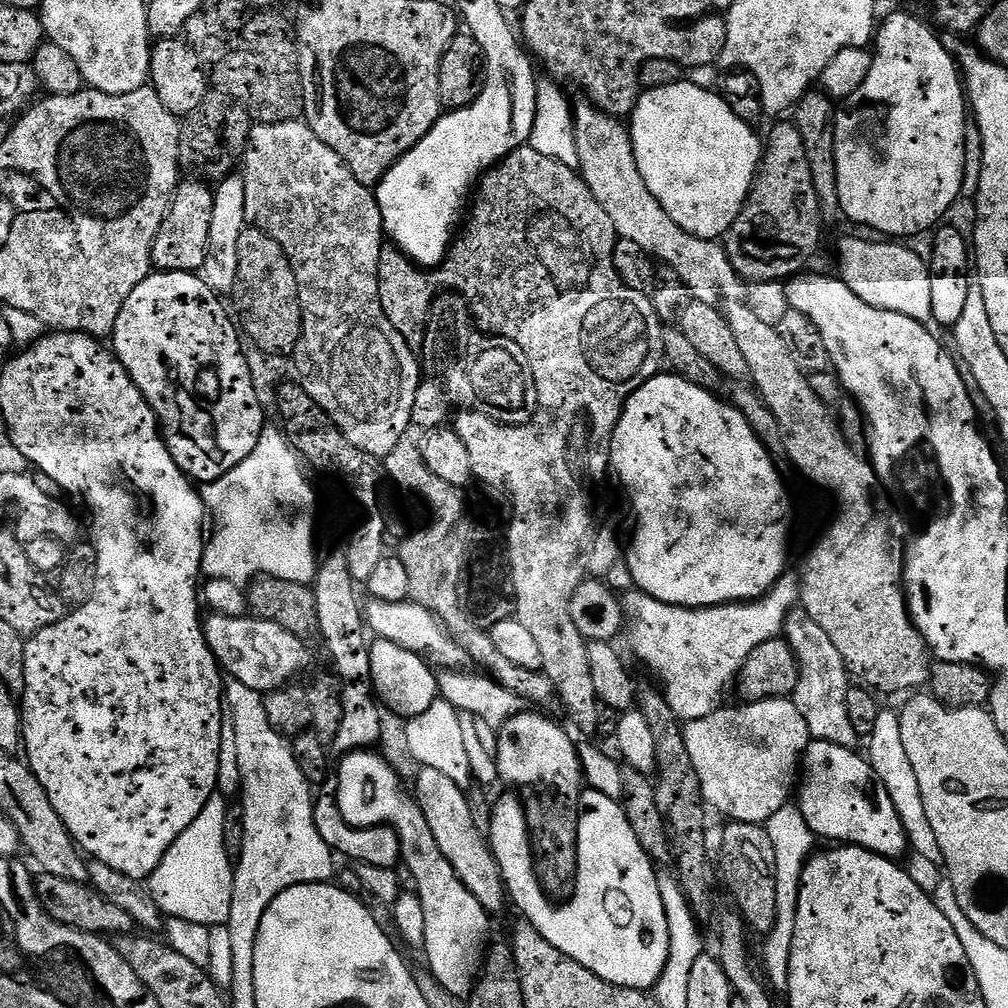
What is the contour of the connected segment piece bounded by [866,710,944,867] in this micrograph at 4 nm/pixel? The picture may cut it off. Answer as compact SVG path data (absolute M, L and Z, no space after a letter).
M880 711L878 722L866 738L866 744L868 744L866 759L871 764L874 774L882 782L882 786L886 786L886 794L890 794L890 802L894 802L894 810L898 810L898 818L902 818L902 826L907 830L911 851L941 867L944 861L942 850L926 818L926 806L922 806L918 778L914 775L914 766L910 766L910 757L906 755L906 745L902 742L899 715L895 711Z

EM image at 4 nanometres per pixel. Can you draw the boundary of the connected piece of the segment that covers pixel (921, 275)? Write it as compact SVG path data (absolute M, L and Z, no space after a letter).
M848 236L840 244L839 279L852 293L878 310L890 310L894 314L906 314L906 318L923 321L928 307L930 286L929 265L916 252L903 248L903 243L891 242L875 245Z

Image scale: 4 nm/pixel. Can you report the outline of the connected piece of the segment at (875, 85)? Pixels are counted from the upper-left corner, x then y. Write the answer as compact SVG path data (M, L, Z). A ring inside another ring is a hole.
M896 12L893 16L883 17L882 23L877 27L874 33L874 51L872 52L872 65L870 66L870 74L866 78L866 82L862 82L862 86L858 86L858 90L854 90L854 94L848 97L847 100L843 101L838 108L838 119L835 121L834 127L836 129L836 169L838 170L838 198L840 199L840 210L841 213L846 217L849 216L848 220L853 224L860 225L861 229L871 230L873 233L888 234L892 238L904 238L900 236L916 236L919 232L924 232L927 228L935 229L940 219L947 214L952 208L952 203L955 200L961 199L960 191L962 190L963 184L963 162L965 161L965 151L963 146L966 143L966 128L970 125L970 108L966 103L966 93L962 83L962 73L958 67L958 61L951 51L947 52L944 49L944 44L919 20L916 16L911 16L908 12Z

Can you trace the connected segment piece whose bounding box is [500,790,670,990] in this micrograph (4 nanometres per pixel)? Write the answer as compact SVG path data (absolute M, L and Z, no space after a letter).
M585 790L584 793L579 793L578 799L580 801L580 817L578 818L578 838L581 839L581 872L566 878L564 882L556 882L556 894L554 894L554 902L543 902L542 898L530 892L532 889L532 879L530 878L530 872L527 865L517 862L517 864L507 864L507 862L501 863L500 873L504 875L505 887L512 887L518 892L526 892L526 896L522 900L522 912L525 919L529 920L529 923L535 928L538 934L542 934L542 938L546 942L550 942L550 946L554 946L562 954L566 954L574 962L578 962L590 970L598 978L602 978L607 984L613 984L619 988L638 988L641 990L655 989L658 978L662 974L662 970L666 966L668 961L668 955L670 954L670 926L668 925L668 919L666 918L666 906L662 902L662 894L660 889L662 887L661 881L656 881L656 872L653 859L644 851L643 846L638 842L638 838L634 834L634 830L630 826L628 821L628 815L623 810L620 800L611 800L605 794L595 792L593 790Z

